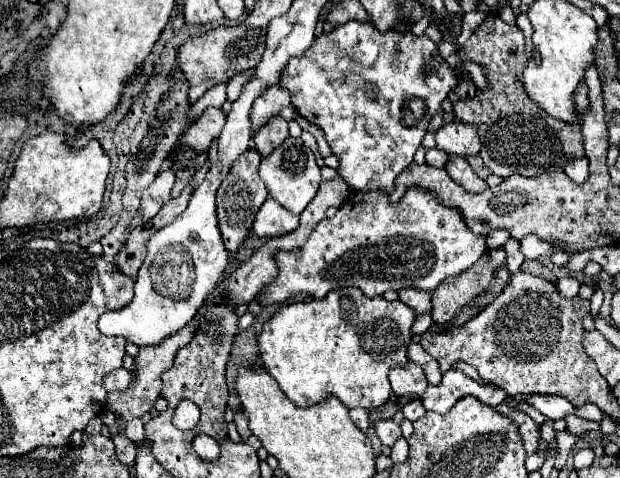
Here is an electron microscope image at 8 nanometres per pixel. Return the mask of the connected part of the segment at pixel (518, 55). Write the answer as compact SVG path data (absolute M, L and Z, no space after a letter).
M487 16L483 24L471 34L465 46L459 50L461 60L477 62L487 70L487 88L471 100L457 100L453 104L457 120L475 124L483 140L481 158L483 164L497 176L539 176L551 170L563 170L569 160L583 158L583 116L589 112L589 86L579 82L575 90L577 118L573 122L561 122L551 118L541 106L537 106L523 90L525 70L525 36L517 26L505 24L499 16Z

